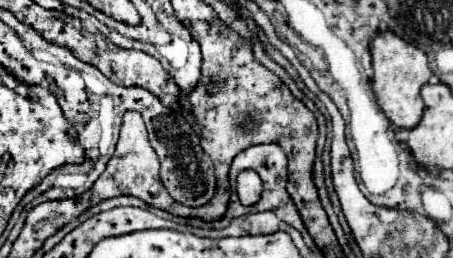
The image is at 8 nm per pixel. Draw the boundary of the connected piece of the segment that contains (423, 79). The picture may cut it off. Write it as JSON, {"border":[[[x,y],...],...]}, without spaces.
{"border":[[[383,33],[371,41],[371,57],[373,57],[373,71],[375,71],[373,93],[375,93],[379,107],[383,109],[383,113],[387,115],[393,127],[397,129],[417,127],[423,115],[423,107],[425,107],[419,91],[431,79],[427,55],[415,49],[413,45],[401,41],[397,35]]]}

